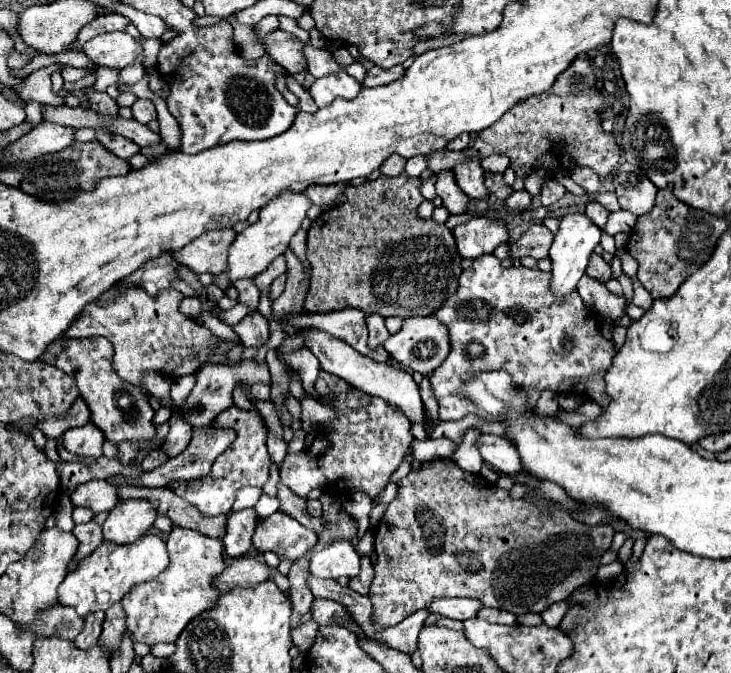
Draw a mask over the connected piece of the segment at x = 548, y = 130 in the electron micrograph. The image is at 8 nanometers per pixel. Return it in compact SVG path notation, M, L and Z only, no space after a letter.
M579 55L553 83L545 95L533 95L523 99L511 111L507 111L493 127L481 131L471 149L463 151L435 151L425 155L427 165L433 173L451 169L459 161L477 157L489 157L493 153L507 155L517 177L527 177L539 165L549 165L553 175L569 173L575 165L591 167L601 179L607 177L621 159L621 149L611 133L601 129L599 113L605 105L603 95L595 89L595 75L587 55Z

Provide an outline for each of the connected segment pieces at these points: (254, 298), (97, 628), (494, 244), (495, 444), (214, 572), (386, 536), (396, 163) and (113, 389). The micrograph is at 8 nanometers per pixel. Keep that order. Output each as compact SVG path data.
M241 281L241 283L235 283L235 287L239 291L239 303L243 303L251 311L255 311L257 305L259 305L259 289L257 289L257 285L253 281Z
M93 611L93 615L87 615L85 617L85 625L83 625L83 631L77 635L75 639L75 645L81 647L81 649L87 649L91 647L93 643L97 643L99 635L101 635L101 623L103 623L103 613L101 611Z
M471 217L467 223L453 229L457 249L461 257L477 259L485 253L493 253L499 245L509 243L509 227L501 219Z
M481 433L477 437L477 445L481 445L479 453L483 461L489 463L493 469L507 475L521 471L521 459L517 455L517 449L511 443L505 443L505 439L501 439L499 435Z
M173 527L167 539L167 549L171 559L167 569L155 579L139 583L121 599L123 611L127 613L127 631L133 641L147 645L175 643L185 625L201 611L211 609L217 601L219 591L213 589L211 581L225 569L221 539L207 537L193 529Z
M435 459L435 461L421 463L419 471L411 471L405 479L399 481L397 497L389 503L385 515L381 517L381 521L375 527L377 561L373 563L375 579L373 579L371 591L369 591L369 599L373 603L373 625L377 629L393 627L393 623L403 621L405 617L413 615L415 611L429 607L431 601L443 599L443 597L473 597L473 599L479 599L485 607L503 609L503 611L509 611L509 613L515 613L515 615L521 615L521 613L543 613L549 605L553 605L557 601L563 601L563 599L569 599L575 589L579 589L583 583L587 583L589 579L595 577L601 555L611 547L613 533L615 531L613 531L611 525L587 525L587 523L581 523L581 521L573 519L567 511L563 511L559 505L553 505L549 499L539 499L539 505L533 503L533 501L527 501L527 499L515 501L515 499L509 497L509 491L491 485L489 481L485 481L477 473L463 471L451 459Z
M389 155L389 157L383 161L383 165L379 167L379 171L381 171L383 175L395 177L395 175L403 173L403 169L405 169L405 161L407 161L407 159L403 159L403 157L399 157L399 155Z
M89 337L89 339L57 339L53 341L47 351L41 355L41 361L53 363L53 367L65 371L67 375L75 377L81 397L89 403L91 423L97 425L105 439L119 447L121 443L141 445L155 437L153 425L153 409L149 405L149 397L141 387L125 383L111 367L113 345L103 337Z

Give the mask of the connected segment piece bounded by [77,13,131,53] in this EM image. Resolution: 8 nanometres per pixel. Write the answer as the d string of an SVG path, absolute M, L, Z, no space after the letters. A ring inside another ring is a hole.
M107 13L107 15L99 15L97 19L93 19L93 23L87 23L81 29L81 35L77 37L77 51L83 53L83 47L89 39L101 35L101 33L111 33L111 31L125 31L127 25L131 21L119 13Z

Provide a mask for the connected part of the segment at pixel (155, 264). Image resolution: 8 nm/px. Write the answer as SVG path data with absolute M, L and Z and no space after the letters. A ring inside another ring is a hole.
M169 253L149 259L147 263L143 263L133 275L125 277L123 283L133 283L143 287L149 295L155 295L157 291L169 287L169 281L177 277L177 263L171 259Z

